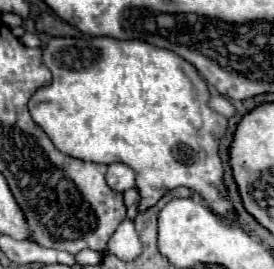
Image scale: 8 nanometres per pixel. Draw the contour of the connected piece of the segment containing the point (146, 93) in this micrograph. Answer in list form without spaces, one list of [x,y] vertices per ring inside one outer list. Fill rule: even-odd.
[[[84,36],[78,40],[50,38],[42,48],[42,64],[52,72],[52,80],[58,80],[58,98],[42,100],[42,90],[36,90],[28,102],[28,110],[32,120],[48,134],[62,154],[94,164],[122,162],[130,166],[136,172],[136,188],[140,194],[138,212],[154,206],[168,190],[188,186],[190,190],[196,190],[220,218],[226,220],[226,216],[232,216],[232,204],[226,196],[222,182],[224,170],[218,156],[218,140],[228,122],[224,116],[208,108],[206,102],[210,92],[206,82],[192,84],[182,72],[188,64],[180,56],[148,42]]]

